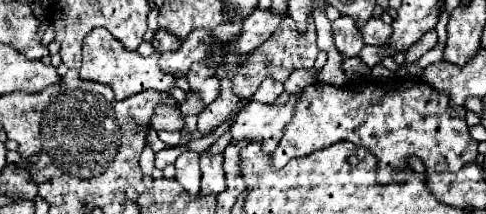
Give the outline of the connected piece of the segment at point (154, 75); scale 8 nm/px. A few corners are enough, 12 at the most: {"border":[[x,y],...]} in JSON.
{"border":[[106,28],[82,46],[82,80],[112,86],[118,100],[168,92],[160,54],[128,52]]}

